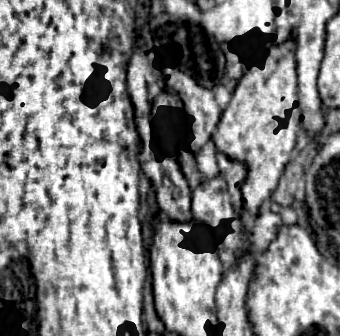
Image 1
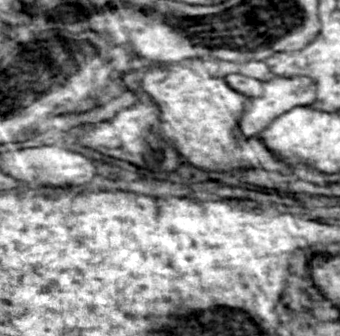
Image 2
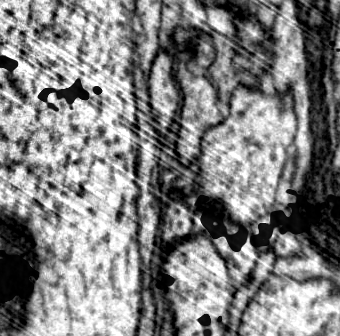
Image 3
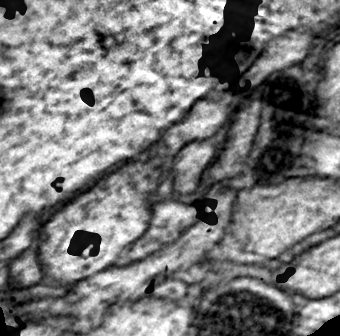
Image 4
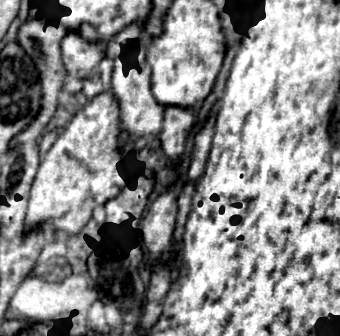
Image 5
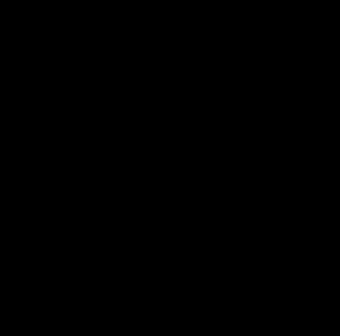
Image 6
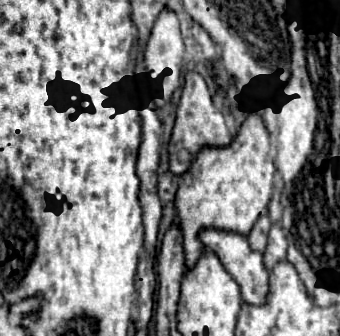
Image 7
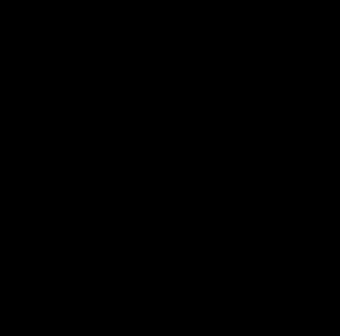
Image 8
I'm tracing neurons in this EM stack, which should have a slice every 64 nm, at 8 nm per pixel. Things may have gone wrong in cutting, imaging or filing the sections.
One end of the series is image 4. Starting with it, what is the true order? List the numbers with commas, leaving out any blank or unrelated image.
4, 1, 5, 3, 7, 2

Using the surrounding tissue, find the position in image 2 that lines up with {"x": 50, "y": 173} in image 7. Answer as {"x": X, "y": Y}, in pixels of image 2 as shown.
{"x": 166, "y": 288}

